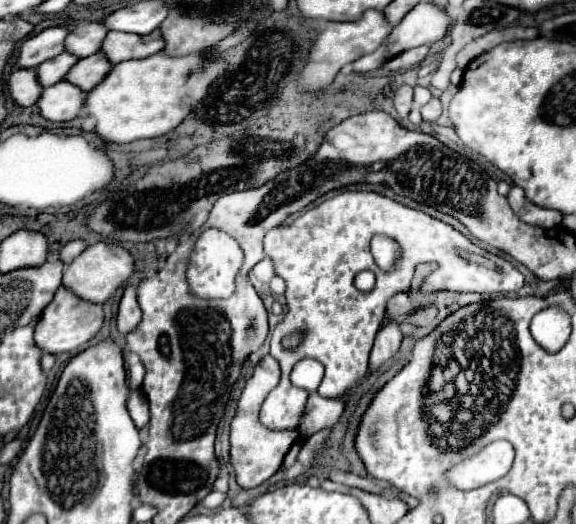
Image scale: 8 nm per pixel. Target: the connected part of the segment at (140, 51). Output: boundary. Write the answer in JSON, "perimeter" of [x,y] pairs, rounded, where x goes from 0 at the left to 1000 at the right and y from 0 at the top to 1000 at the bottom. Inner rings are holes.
{"perimeter":[[[267,57],[264,65],[243,69],[243,65],[219,65],[219,61],[188,61],[177,99],[188,107],[194,122],[229,115],[229,111],[253,111],[278,95],[285,95],[285,73],[278,57]]]}

